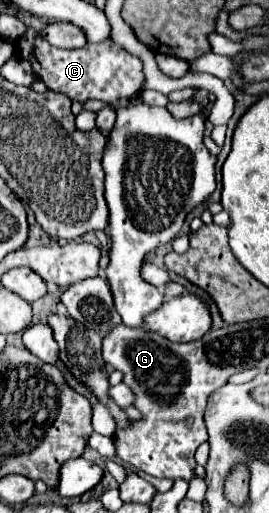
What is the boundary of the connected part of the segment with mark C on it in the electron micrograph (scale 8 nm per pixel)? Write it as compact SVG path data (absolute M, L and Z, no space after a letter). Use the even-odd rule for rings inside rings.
M29 30L17 42L23 48L23 56L31 60L35 76L53 92L65 94L71 100L101 100L101 102L115 102L119 98L127 98L137 94L143 84L143 62L129 54L125 48L115 44L113 40L105 40L103 44L85 44L83 48L63 50L51 46L45 38L41 38L35 30Z

